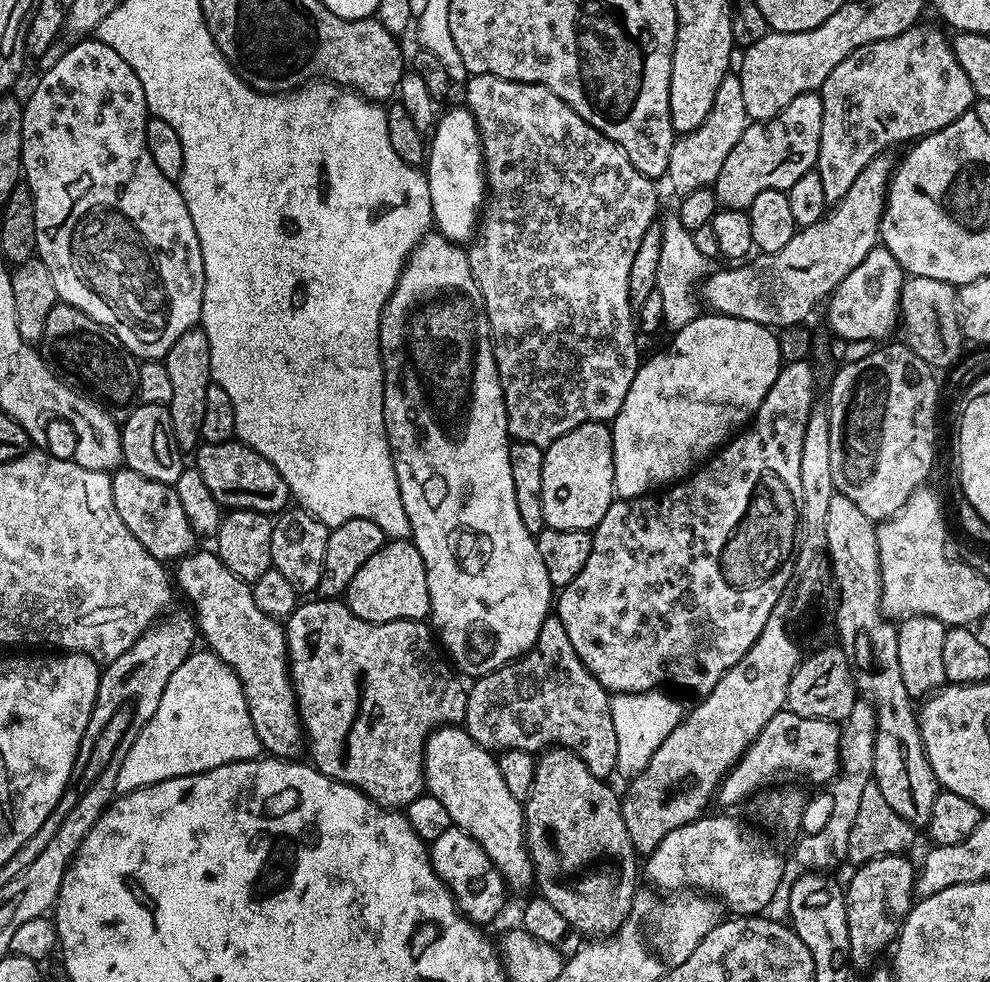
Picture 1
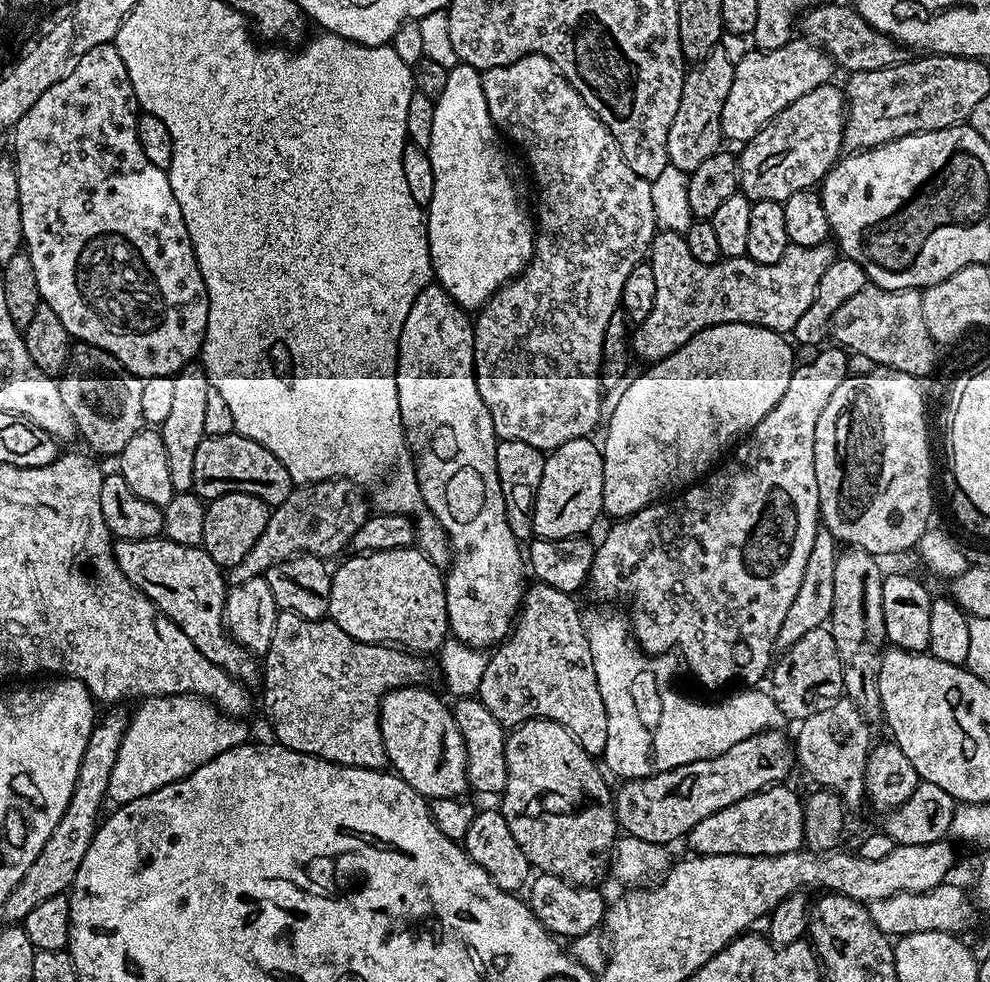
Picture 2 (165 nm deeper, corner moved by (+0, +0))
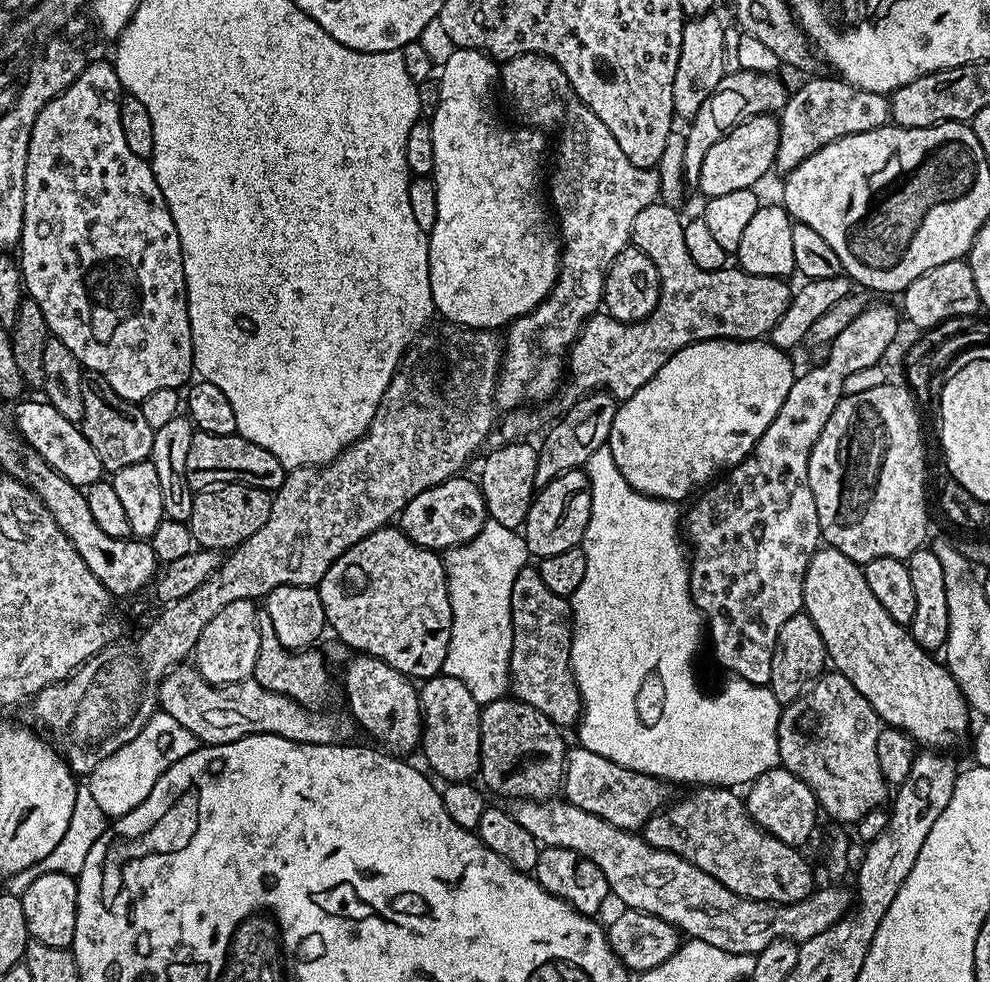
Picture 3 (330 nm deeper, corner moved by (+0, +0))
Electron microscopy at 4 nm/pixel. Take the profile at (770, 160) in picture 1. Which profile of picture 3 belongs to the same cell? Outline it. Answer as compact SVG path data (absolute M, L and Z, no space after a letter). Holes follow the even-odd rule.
M808 80L793 91L778 114L780 137L775 171L780 174L793 172L810 154L822 146L850 134L883 128L890 120L890 100L883 92L862 90L845 80Z

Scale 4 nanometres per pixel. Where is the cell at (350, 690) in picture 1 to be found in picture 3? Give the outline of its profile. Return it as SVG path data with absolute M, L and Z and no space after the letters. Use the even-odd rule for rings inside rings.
M257 611L258 618L258 662L254 662L251 679L271 692L289 696L305 708L319 709L328 700L332 692L332 676L324 665L324 656L317 650L292 650L283 648L278 642L278 634L274 634L274 626L270 623L270 614Z

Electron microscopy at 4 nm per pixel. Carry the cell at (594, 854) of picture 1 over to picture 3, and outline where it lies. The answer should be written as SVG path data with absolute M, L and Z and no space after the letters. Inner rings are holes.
M505 698L483 705L480 710L482 750L478 773L479 779L484 779L483 787L489 793L497 792L507 798L548 798L559 793L564 783L564 763L568 757L564 736L565 733L554 722L550 722L542 710L534 710L534 706L521 700Z

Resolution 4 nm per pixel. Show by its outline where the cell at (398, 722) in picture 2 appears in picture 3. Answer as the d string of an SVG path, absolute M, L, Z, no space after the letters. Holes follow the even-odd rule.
M363 654L353 657L344 672L344 696L348 699L347 711L352 719L389 753L408 754L404 752L417 751L424 731L424 713L420 710L417 685L409 677L394 670L394 666L378 658Z

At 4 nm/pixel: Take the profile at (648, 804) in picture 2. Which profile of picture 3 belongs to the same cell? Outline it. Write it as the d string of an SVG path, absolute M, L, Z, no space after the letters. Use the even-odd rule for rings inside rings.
M579 746L568 748L564 763L563 799L610 822L615 828L625 828L627 832L643 829L645 822L673 799L671 790L669 781L638 770L626 770L626 766L618 766L618 762L610 762L610 758L594 754L594 750Z

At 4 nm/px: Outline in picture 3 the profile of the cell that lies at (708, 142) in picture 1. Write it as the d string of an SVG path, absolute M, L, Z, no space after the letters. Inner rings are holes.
M716 14L707 16L694 16L685 23L682 30L682 46L678 54L678 70L674 74L674 113L684 122L690 122L702 110L702 102L706 102L714 94L718 82L726 75L724 68L723 32L725 21L720 21Z

